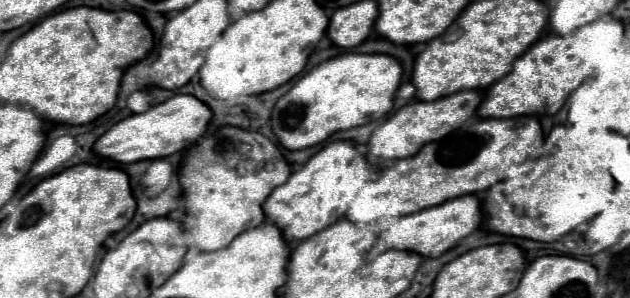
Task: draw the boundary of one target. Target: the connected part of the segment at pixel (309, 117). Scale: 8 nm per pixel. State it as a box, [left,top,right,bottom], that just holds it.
[271,53,403,149]

